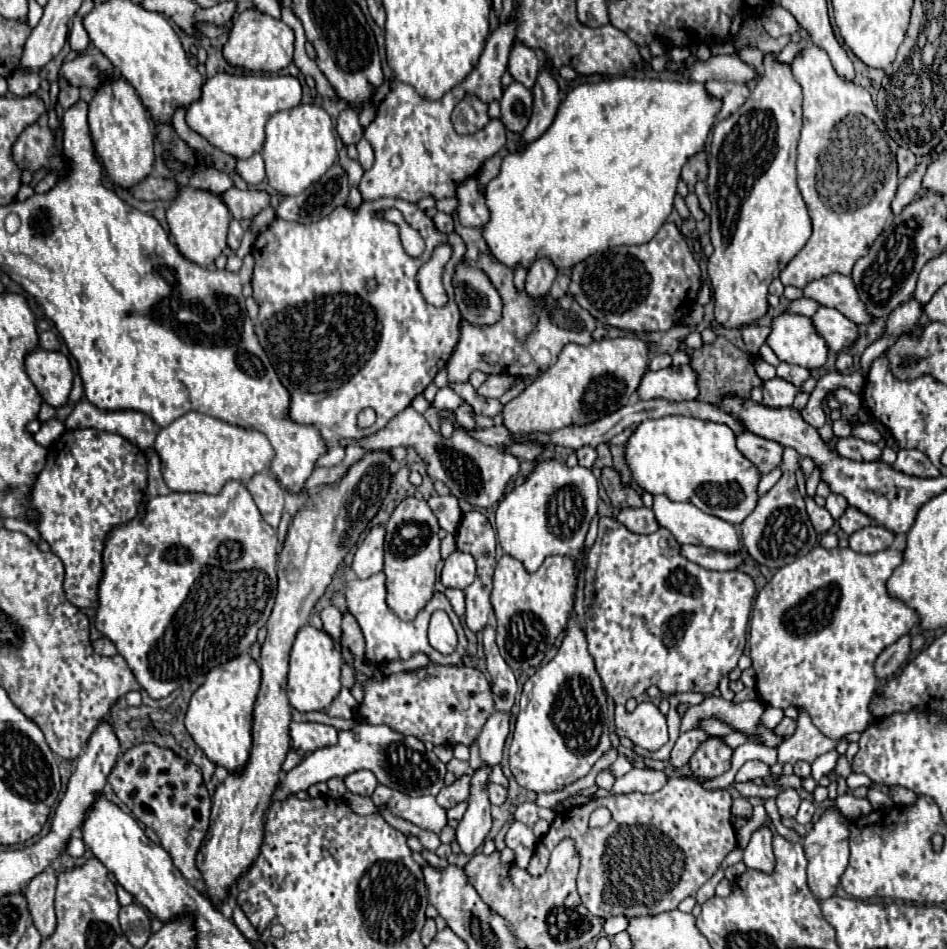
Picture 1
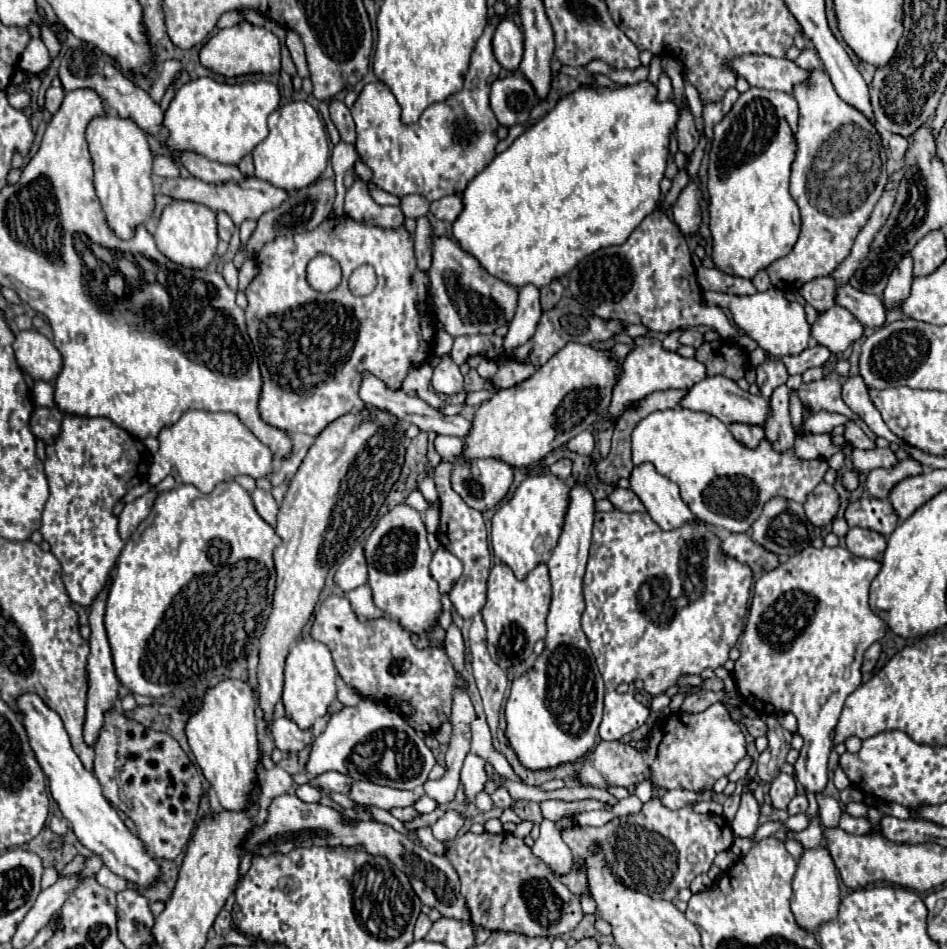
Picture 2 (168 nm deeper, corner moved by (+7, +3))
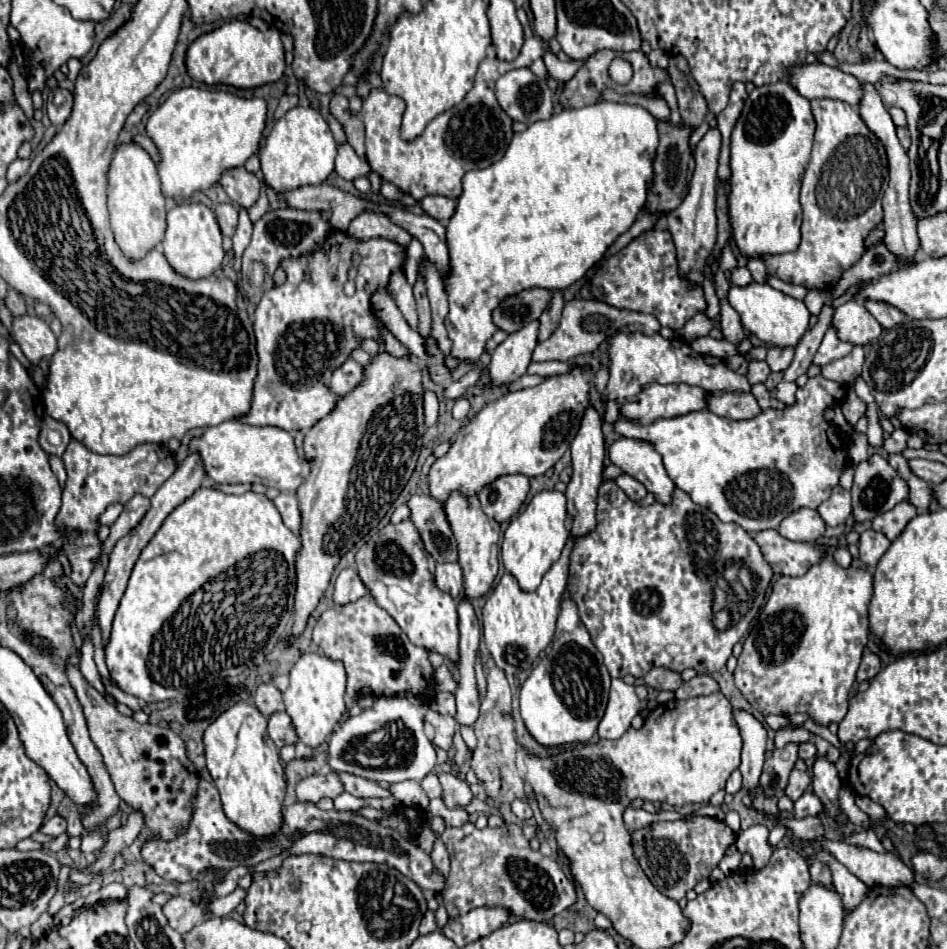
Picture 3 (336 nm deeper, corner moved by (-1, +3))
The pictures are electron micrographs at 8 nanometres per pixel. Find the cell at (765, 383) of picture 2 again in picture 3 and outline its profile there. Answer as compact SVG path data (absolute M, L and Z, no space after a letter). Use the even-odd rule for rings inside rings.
M770 347L766 361L772 371L786 371L786 367L792 361L792 355L794 355L792 347Z

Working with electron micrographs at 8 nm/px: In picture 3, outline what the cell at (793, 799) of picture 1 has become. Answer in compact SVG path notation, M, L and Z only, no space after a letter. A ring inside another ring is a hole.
M794 769L794 771L790 773L790 781L788 781L788 787L786 787L786 795L788 795L792 801L796 801L796 799L806 791L808 785L810 785L810 775L808 775L806 771Z

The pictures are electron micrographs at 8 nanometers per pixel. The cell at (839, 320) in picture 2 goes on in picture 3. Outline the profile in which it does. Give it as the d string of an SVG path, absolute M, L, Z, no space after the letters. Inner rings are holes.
M848 301L836 309L834 327L838 329L840 339L852 345L874 343L884 335L884 327L858 301Z

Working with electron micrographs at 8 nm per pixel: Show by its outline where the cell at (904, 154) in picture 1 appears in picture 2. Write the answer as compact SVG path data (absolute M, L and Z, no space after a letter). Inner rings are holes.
M892 135L890 141L888 141L888 149L890 149L890 157L894 161L902 161L906 151L908 151L908 141L904 137L900 137L900 135Z

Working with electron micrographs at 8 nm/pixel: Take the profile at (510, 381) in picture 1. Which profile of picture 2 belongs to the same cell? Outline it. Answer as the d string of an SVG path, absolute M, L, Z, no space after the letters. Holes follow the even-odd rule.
M506 361L504 365L498 365L498 373L490 379L490 383L496 389L508 389L524 379L528 379L534 373L534 367L528 363L518 363L518 361Z

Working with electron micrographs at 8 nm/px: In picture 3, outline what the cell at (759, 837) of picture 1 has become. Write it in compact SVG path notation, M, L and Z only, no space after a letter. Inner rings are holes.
M734 709L734 721L740 729L744 749L742 749L742 763L740 763L740 773L744 777L744 789L752 791L758 787L760 771L764 765L764 753L766 753L766 727L762 721L758 721L754 715L742 709Z

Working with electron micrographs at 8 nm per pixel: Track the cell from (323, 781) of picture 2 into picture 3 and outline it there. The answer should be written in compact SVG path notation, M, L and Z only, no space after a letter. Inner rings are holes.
M332 771L326 775L320 775L320 773L310 775L302 781L298 781L298 785L296 785L296 797L302 803L316 803L322 797L336 799L342 791L344 791L344 787L338 781L336 773L332 773Z

